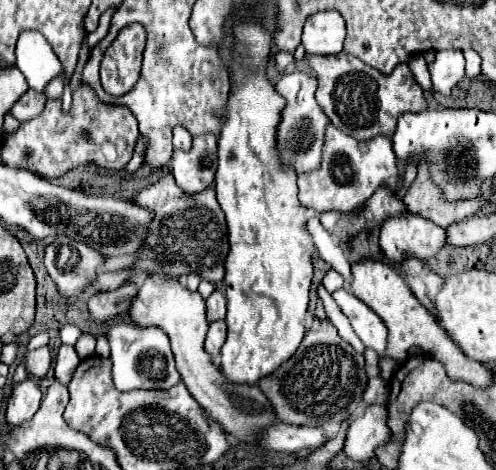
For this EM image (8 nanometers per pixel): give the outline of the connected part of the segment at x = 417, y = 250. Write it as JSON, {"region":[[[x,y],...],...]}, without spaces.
{"region":[[[410,211],[402,213],[400,217],[390,217],[380,227],[380,247],[382,247],[384,255],[388,257],[388,261],[400,261],[404,257],[418,257],[418,259],[426,261],[428,257],[438,253],[438,249],[444,245],[444,239],[446,239],[446,233],[442,227],[438,227],[432,221],[428,221],[426,217],[420,217],[418,213],[410,213]]]}

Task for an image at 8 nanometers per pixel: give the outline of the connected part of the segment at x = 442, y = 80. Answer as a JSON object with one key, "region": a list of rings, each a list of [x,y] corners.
{"region":[[[438,51],[436,53],[436,61],[430,65],[430,75],[432,75],[432,83],[434,89],[442,95],[450,95],[450,89],[462,81],[464,73],[464,55],[462,51]]]}

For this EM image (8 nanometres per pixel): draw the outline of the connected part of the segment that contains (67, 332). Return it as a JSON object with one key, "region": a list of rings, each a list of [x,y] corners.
{"region":[[[64,325],[60,331],[58,331],[61,342],[63,344],[75,345],[76,339],[82,335],[82,331],[74,325]]]}

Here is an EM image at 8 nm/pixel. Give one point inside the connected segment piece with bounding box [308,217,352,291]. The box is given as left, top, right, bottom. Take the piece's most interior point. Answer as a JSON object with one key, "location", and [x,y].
{"location":[331,253]}

